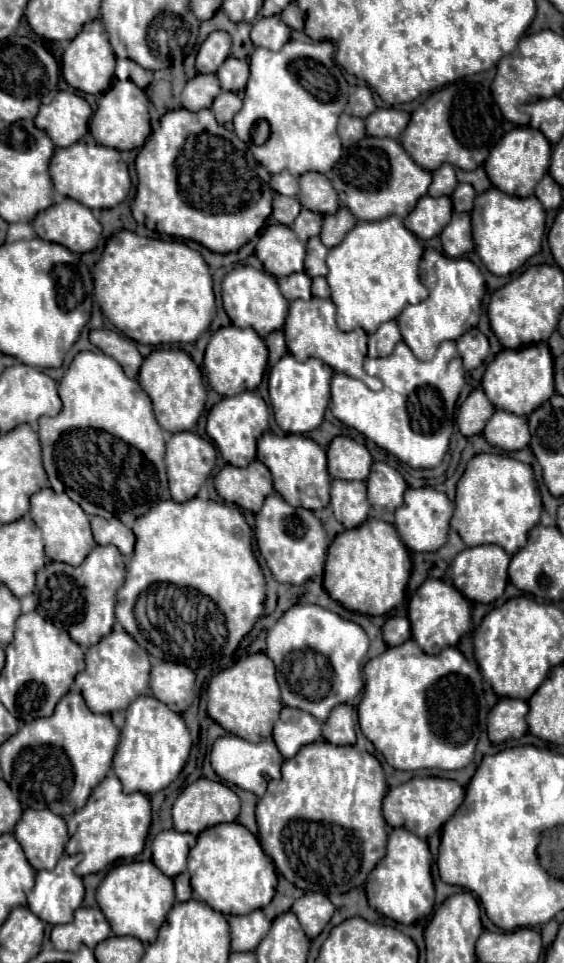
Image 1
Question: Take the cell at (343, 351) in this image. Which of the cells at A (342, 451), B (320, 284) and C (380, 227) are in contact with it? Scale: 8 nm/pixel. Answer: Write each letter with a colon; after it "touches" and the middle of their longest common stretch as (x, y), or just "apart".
A: apart
B: touches (320, 297)
C: touches (338, 325)

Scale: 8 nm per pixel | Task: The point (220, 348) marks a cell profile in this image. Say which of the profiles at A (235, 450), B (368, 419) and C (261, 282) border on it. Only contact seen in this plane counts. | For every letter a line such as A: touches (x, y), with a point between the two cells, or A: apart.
A: touches (238, 393)
B: apart
C: touches (249, 327)

